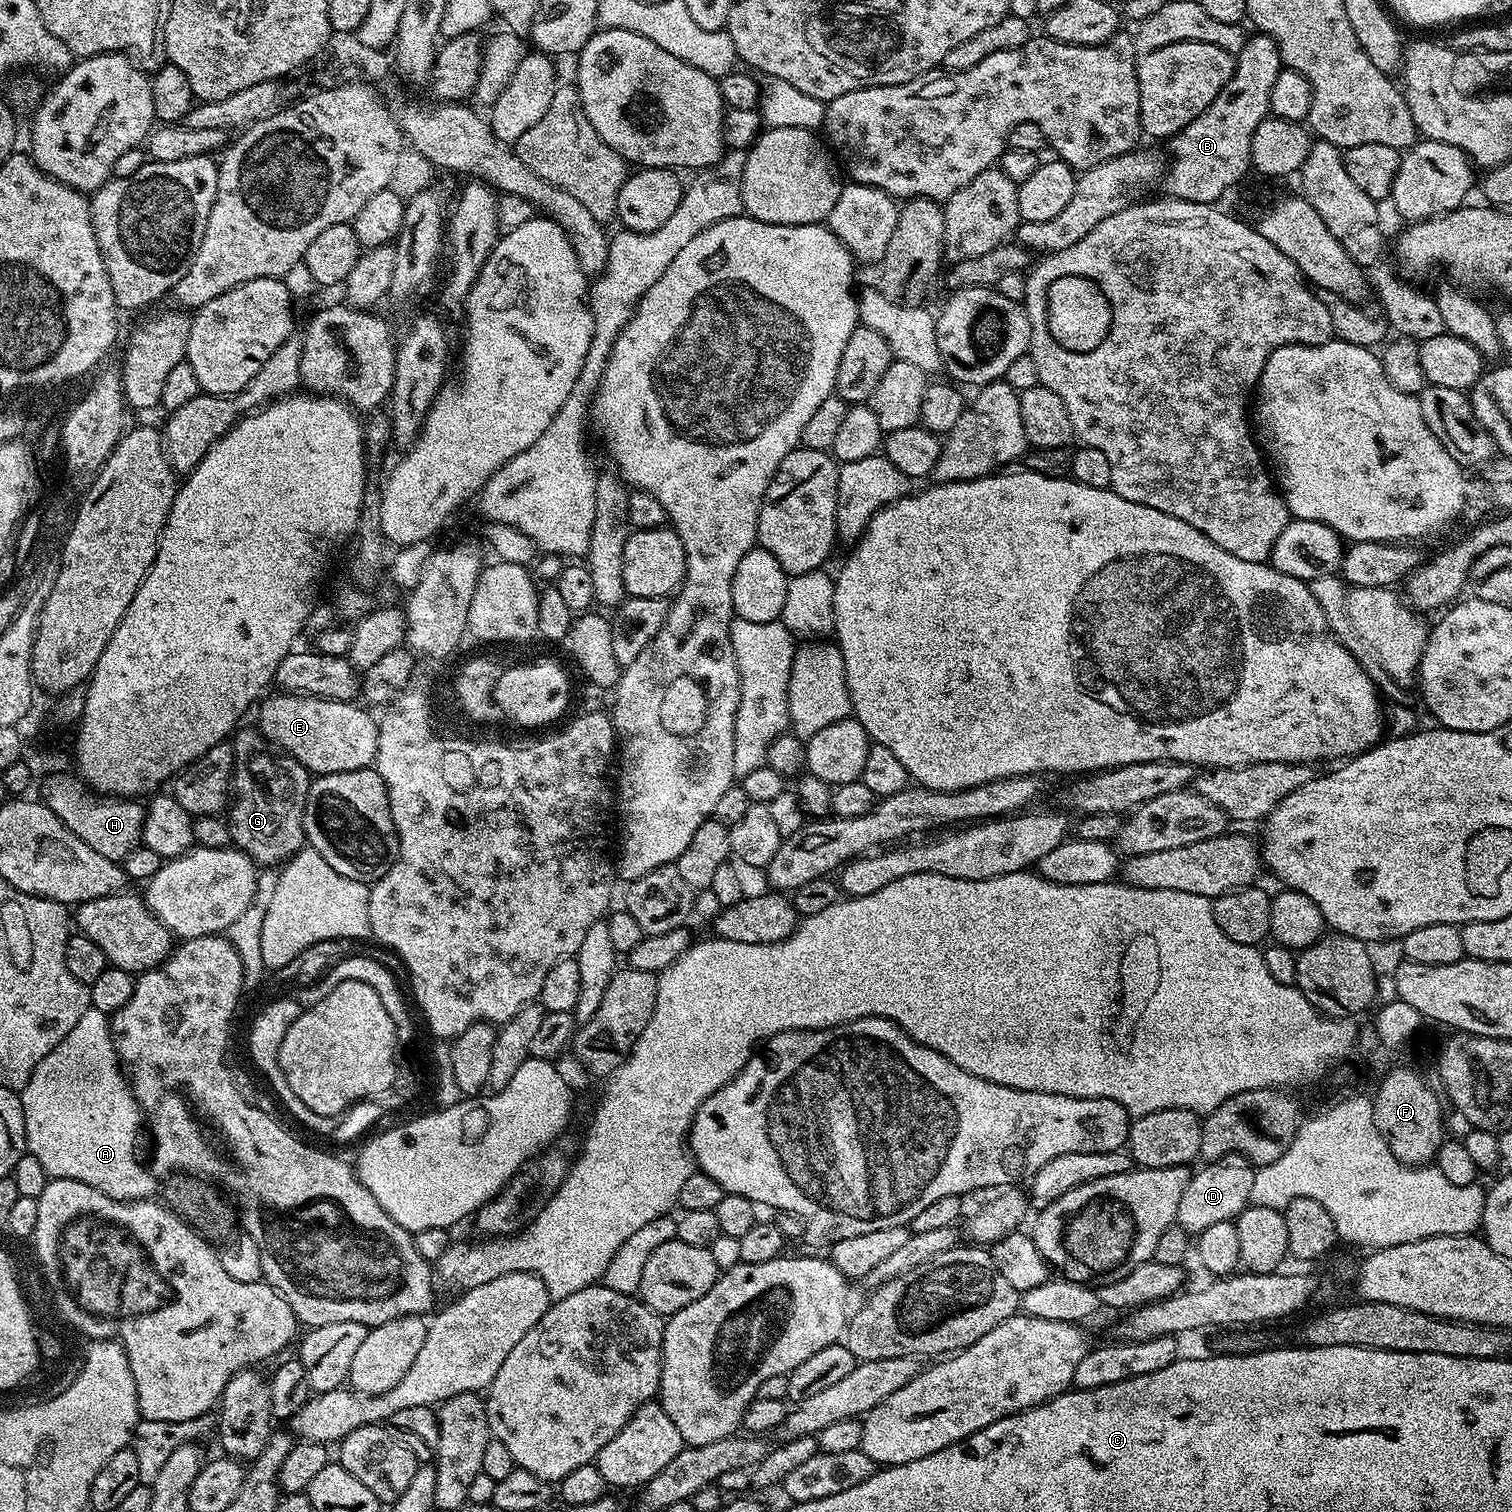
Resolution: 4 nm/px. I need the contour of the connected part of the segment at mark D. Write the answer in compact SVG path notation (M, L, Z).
M1226 1156L1222 1162L1208 1162L1204 1169L1193 1171L1182 1198L1178 1201L1176 1224L1189 1234L1199 1234L1217 1222L1235 1221L1250 1203L1250 1186L1254 1186L1256 1168L1242 1156Z

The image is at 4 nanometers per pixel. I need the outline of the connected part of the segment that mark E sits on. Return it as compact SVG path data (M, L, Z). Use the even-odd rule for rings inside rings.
M303 694L276 695L280 696L269 695L259 705L258 730L269 745L293 756L309 773L325 776L349 772L367 768L375 761L380 726L367 707L347 700L323 700Z

